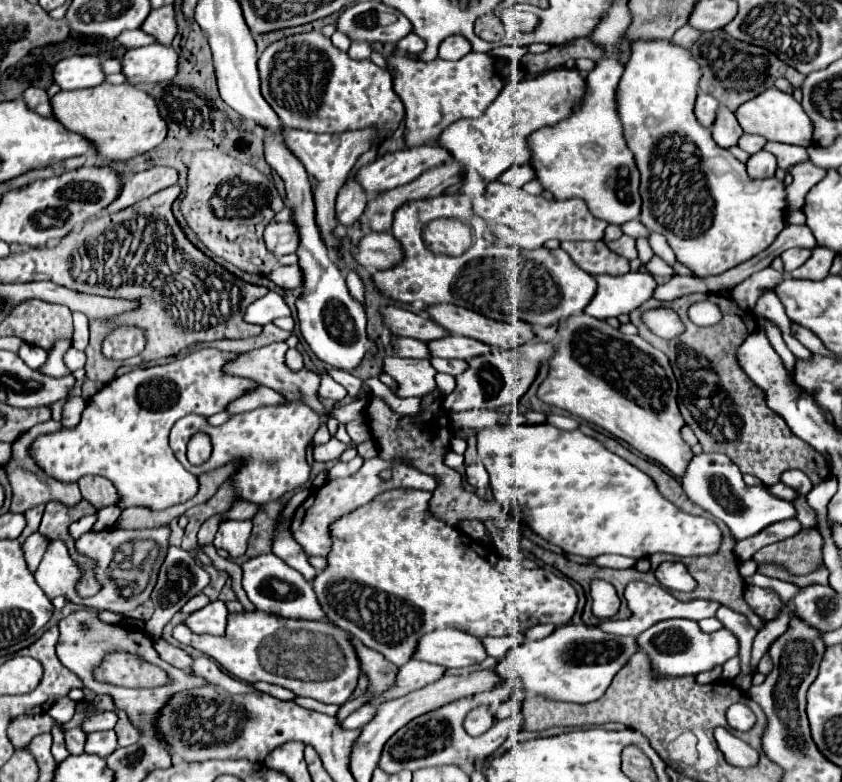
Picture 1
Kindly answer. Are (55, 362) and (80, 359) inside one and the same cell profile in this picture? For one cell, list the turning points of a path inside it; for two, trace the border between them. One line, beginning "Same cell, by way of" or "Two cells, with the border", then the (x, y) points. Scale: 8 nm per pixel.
Two cells, with the border (71, 372), (64, 363), (64, 357), (72, 346)

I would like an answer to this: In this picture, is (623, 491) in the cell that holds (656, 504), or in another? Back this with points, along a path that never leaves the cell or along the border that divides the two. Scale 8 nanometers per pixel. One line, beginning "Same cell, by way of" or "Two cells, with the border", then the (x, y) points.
Same cell, by way of (639, 492)

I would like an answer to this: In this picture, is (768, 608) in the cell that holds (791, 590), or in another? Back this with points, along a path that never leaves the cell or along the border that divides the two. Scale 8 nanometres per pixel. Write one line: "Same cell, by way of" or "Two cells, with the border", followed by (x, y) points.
Two cells, with the border (746, 587), (761, 586), (762, 588), (771, 589), (773, 592), (779, 595), (779, 598), (781, 599), (781, 601), (783, 601), (784, 605)

